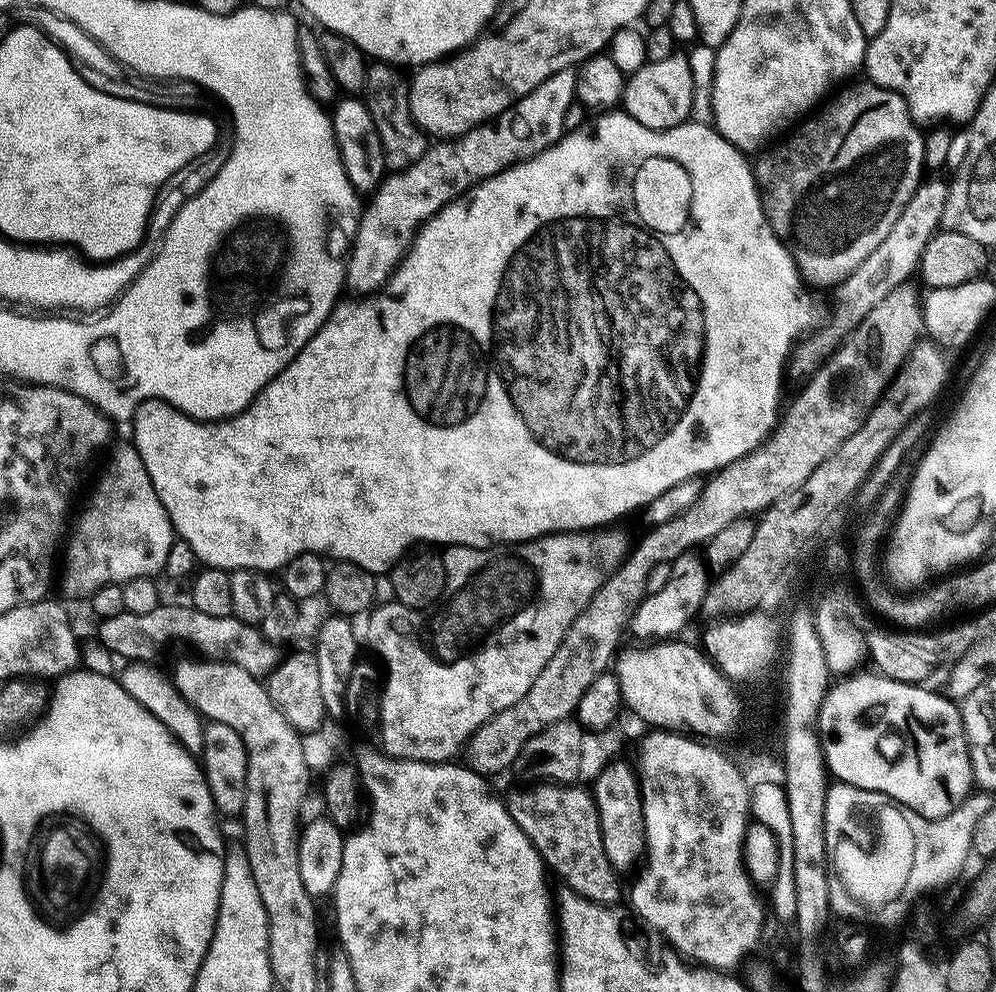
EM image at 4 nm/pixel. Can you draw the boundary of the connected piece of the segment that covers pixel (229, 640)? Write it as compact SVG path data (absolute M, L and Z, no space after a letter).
M164 602L159 608L150 610L150 614L130 614L123 611L100 620L99 643L105 646L113 657L124 662L151 661L152 655L163 644L168 644L171 640L185 640L200 651L197 653L201 657L237 664L257 678L267 677L268 673L276 668L278 656L272 653L275 652L274 645L262 635L259 627L242 622L233 615L226 618L210 618L210 614L202 614L202 610L184 604Z

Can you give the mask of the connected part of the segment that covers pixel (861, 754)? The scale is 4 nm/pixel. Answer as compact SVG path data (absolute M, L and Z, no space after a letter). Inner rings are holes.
M872 674L872 676L851 675L849 678L836 682L829 687L824 695L824 701L820 707L820 714L816 718L816 726L820 733L820 749L824 752L825 765L833 777L839 783L849 784L862 790L871 792L881 792L899 804L901 808L908 808L917 812L922 818L940 819L944 815L950 814L960 803L963 802L969 793L973 791L974 781L972 779L972 763L968 757L968 743L964 737L964 724L960 720L959 707L953 701L945 698L944 695L930 692L926 686L919 683L904 683L894 681L886 676Z

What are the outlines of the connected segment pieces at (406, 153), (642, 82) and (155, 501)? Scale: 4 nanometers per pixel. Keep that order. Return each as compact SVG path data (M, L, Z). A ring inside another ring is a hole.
M387 62L368 64L368 77L364 80L364 92L370 114L374 118L374 126L378 130L378 138L382 142L384 162L389 169L399 170L410 166L429 148L430 140L424 129L419 128L410 114L408 101L408 84L400 77L401 69Z
M674 54L670 58L662 58L662 62L648 60L625 79L622 108L629 116L642 122L642 126L660 132L664 128L683 124L691 117L693 94L694 82L688 57L684 54Z
M128 444L113 450L88 505L81 510L72 528L68 549L65 552L63 549L64 577L60 580L60 588L70 599L91 597L103 584L109 583L110 576L104 569L108 560L104 536L108 536L109 546L116 548L117 562L124 568L132 568L132 576L155 573L155 568L156 571L163 569L174 539L172 519L154 490L149 465L145 457L144 460L140 457L139 450Z

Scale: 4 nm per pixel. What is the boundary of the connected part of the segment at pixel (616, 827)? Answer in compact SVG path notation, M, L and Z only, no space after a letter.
M608 762L590 791L596 801L600 829L602 830L602 846L606 850L606 858L616 867L616 871L624 874L627 868L641 863L646 852L644 843L644 807L640 801L640 781L626 764Z

